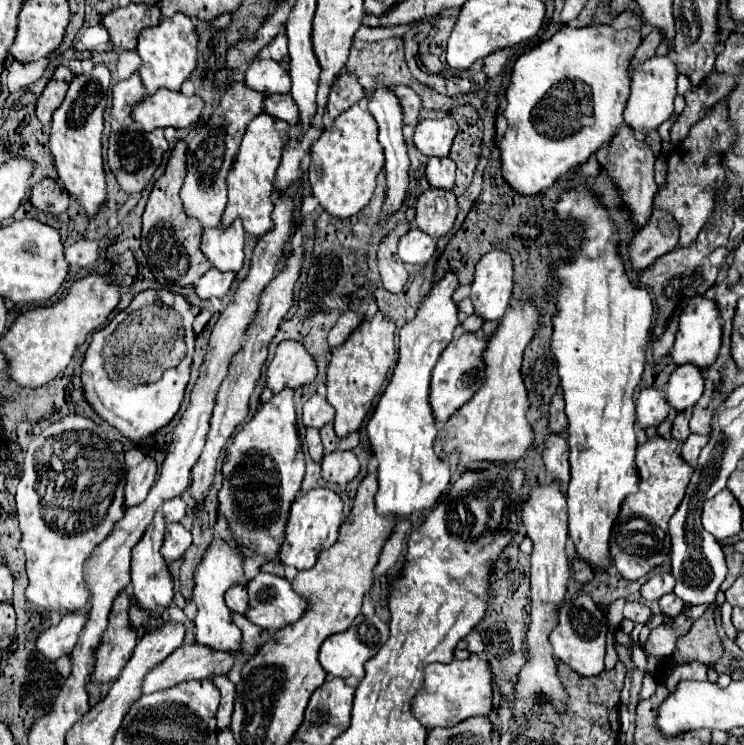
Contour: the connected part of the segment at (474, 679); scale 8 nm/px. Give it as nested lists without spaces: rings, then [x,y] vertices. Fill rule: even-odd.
[[[471,654],[467,660],[451,660],[449,664],[429,664],[425,666],[423,690],[413,698],[413,714],[427,728],[453,726],[471,716],[489,716],[493,700],[493,678],[489,664]]]

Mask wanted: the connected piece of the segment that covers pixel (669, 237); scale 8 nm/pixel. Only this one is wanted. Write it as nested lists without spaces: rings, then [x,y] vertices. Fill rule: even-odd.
[[[653,210],[649,224],[631,240],[629,260],[635,272],[651,266],[659,256],[671,252],[677,246],[677,222],[667,212]]]

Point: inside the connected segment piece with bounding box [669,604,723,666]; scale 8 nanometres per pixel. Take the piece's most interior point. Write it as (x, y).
(702, 644)

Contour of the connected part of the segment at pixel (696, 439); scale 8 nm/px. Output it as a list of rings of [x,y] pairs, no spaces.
[[[691,434],[683,446],[681,446],[681,458],[687,462],[687,464],[693,464],[697,462],[697,456],[701,452],[701,448],[707,444],[707,436],[697,436],[697,434]]]

